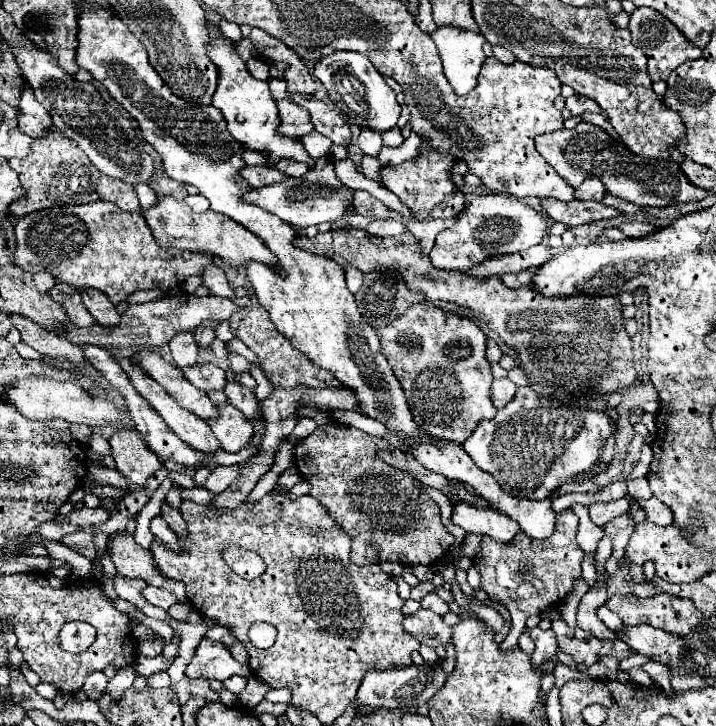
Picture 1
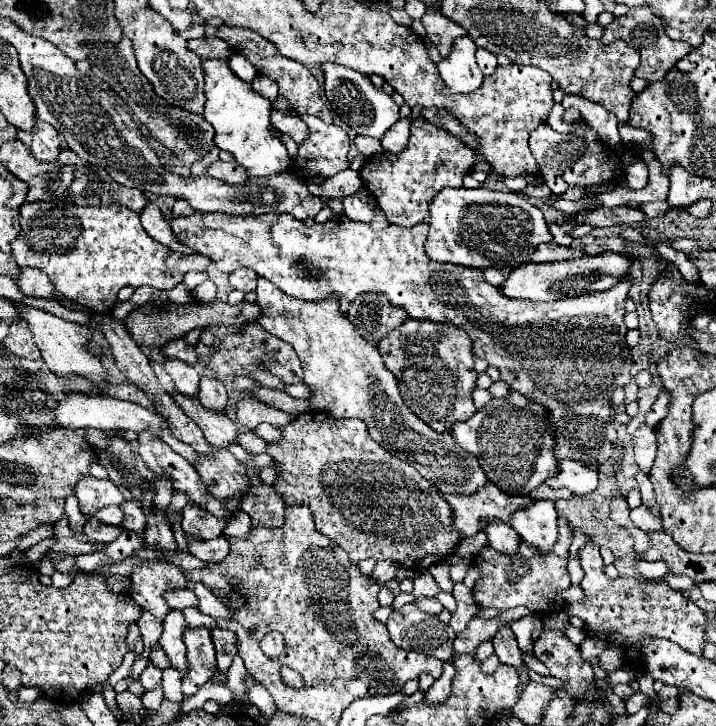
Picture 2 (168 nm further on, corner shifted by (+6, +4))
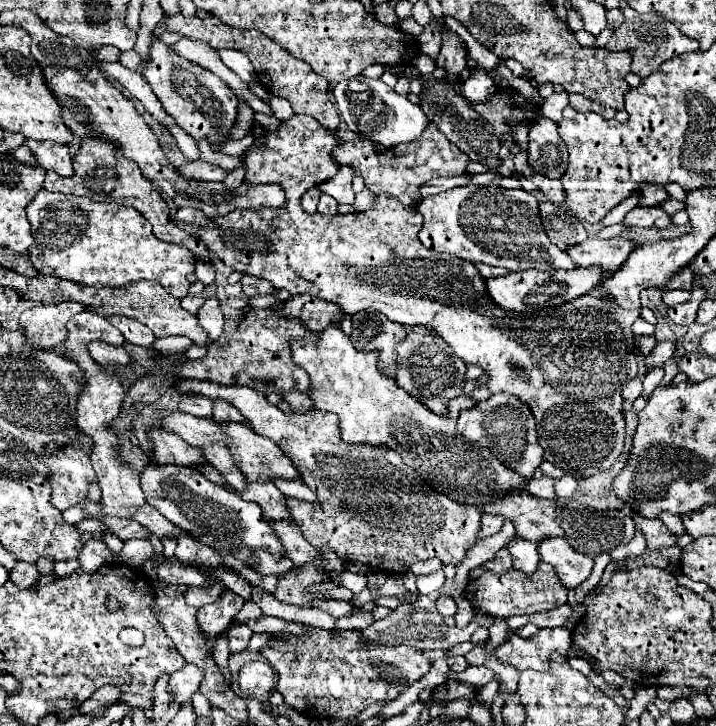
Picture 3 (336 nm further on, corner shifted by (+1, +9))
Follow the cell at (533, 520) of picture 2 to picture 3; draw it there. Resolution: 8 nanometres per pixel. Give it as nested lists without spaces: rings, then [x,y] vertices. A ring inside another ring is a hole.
[[[547,538],[541,542],[539,556],[557,570],[559,580],[567,590],[575,590],[583,584],[593,570],[593,558],[575,552],[565,538]]]

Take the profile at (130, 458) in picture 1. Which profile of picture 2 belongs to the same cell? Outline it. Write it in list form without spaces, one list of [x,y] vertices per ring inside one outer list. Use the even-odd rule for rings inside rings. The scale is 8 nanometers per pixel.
[[[128,501],[128,503],[122,503],[122,507],[128,513],[128,521],[124,521],[122,527],[130,529],[134,533],[144,533],[144,529],[146,529],[146,517],[144,517],[140,505],[136,501]]]

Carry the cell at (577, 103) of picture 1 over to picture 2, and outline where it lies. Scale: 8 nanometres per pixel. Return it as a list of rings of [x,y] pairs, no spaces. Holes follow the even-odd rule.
[[[564,95],[562,105],[564,105],[564,109],[576,107],[582,113],[582,119],[600,133],[602,141],[608,147],[620,147],[620,135],[618,135],[618,127],[616,127],[618,121],[616,121],[614,113],[610,113],[602,105],[592,103],[584,97],[578,97],[578,95]]]

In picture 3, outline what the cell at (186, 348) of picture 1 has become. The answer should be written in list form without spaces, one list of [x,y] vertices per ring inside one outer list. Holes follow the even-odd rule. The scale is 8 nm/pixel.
[[[181,394],[179,410],[195,414],[195,416],[211,418],[211,414],[213,414],[213,400],[205,398],[201,394]]]

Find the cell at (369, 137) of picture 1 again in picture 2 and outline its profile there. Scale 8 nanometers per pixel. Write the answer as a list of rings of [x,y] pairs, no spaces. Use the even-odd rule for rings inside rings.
[[[356,137],[354,139],[354,143],[356,143],[356,147],[358,147],[358,151],[362,153],[362,155],[366,155],[366,157],[372,157],[372,155],[376,155],[376,153],[382,153],[382,145],[380,145],[380,141],[378,139],[368,139],[368,137]]]

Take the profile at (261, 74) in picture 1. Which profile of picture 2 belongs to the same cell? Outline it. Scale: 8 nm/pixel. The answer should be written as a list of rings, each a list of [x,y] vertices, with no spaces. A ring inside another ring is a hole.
[[[232,53],[228,59],[228,67],[232,69],[232,73],[238,79],[244,79],[246,83],[250,83],[256,77],[256,69],[252,67],[252,63],[248,59],[244,59],[240,53]]]

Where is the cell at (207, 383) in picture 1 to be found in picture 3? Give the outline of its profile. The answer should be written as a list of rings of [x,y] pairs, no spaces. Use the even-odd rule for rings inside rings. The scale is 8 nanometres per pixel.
[[[217,398],[213,420],[215,422],[243,422],[243,416],[235,406],[229,406],[229,402],[221,402],[221,398]]]

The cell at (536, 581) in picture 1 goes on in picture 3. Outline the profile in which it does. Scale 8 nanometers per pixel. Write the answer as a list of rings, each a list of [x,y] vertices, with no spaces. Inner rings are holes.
[[[541,562],[541,566],[537,566],[537,574],[531,576],[521,574],[521,570],[517,568],[511,568],[503,574],[493,574],[487,570],[477,580],[471,580],[467,584],[465,598],[471,602],[473,608],[487,610],[493,616],[509,618],[513,614],[535,614],[535,612],[545,612],[561,604],[567,604],[567,590],[559,582],[553,566]]]

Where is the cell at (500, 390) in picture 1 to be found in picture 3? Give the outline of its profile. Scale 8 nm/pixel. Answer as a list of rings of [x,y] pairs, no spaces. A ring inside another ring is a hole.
[[[463,394],[463,396],[459,396],[459,398],[453,398],[453,400],[449,402],[449,416],[451,416],[451,418],[457,418],[461,410],[467,410],[467,408],[473,408],[473,406],[477,406],[477,402],[475,402],[469,394]]]

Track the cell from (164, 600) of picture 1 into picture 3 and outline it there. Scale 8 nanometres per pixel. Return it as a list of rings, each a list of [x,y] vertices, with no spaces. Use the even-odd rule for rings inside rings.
[[[223,584],[211,586],[211,590],[207,590],[207,588],[189,588],[189,590],[185,592],[185,602],[189,602],[189,604],[195,606],[195,608],[205,606],[205,604],[209,604],[209,602],[215,602],[215,600],[219,598],[219,594],[221,594],[223,588],[225,588]]]

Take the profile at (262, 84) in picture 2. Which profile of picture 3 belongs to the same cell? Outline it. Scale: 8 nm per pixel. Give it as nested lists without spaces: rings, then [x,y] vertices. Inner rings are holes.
[[[269,94],[269,104],[271,104],[271,110],[273,114],[279,118],[279,120],[287,120],[293,116],[293,108],[287,100],[283,98],[273,98],[273,94]]]

